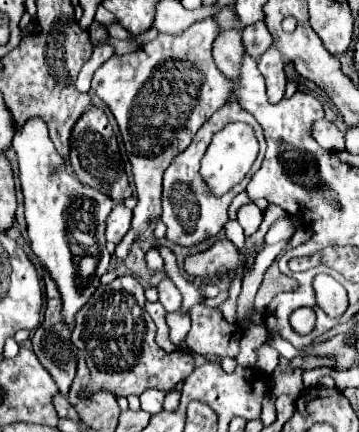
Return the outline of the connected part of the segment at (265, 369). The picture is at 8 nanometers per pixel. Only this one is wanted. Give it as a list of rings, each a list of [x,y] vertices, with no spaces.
[[[262,347],[260,349],[260,357],[258,357],[258,363],[256,363],[256,369],[258,371],[262,371],[264,375],[270,375],[272,373],[272,369],[274,369],[274,365],[278,363],[278,353],[276,351],[272,351],[272,353],[266,353],[268,349],[272,349],[272,347]]]

